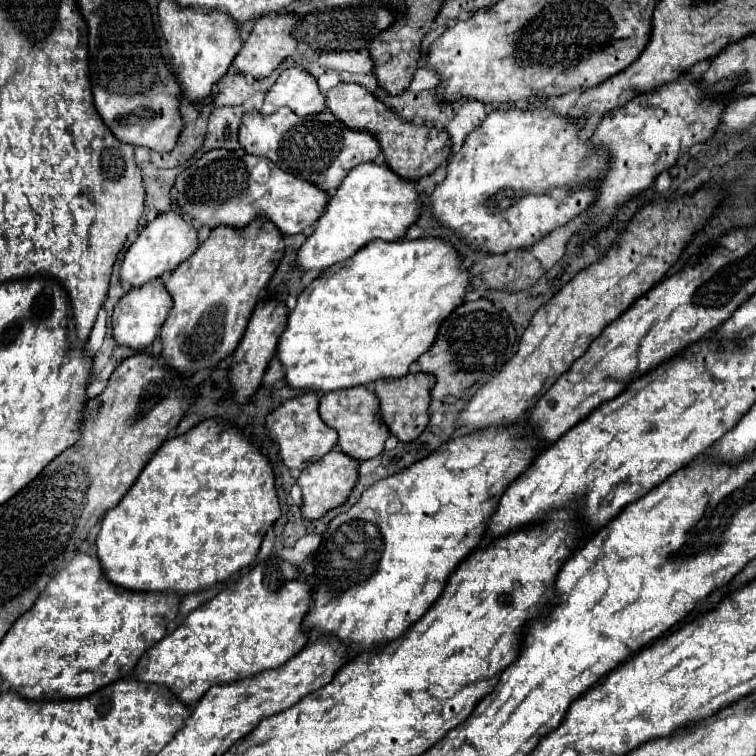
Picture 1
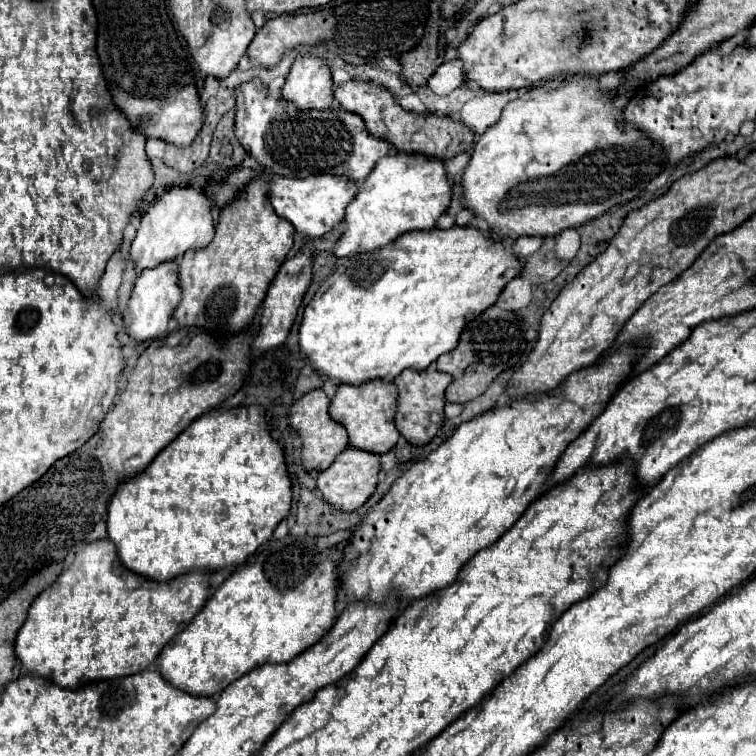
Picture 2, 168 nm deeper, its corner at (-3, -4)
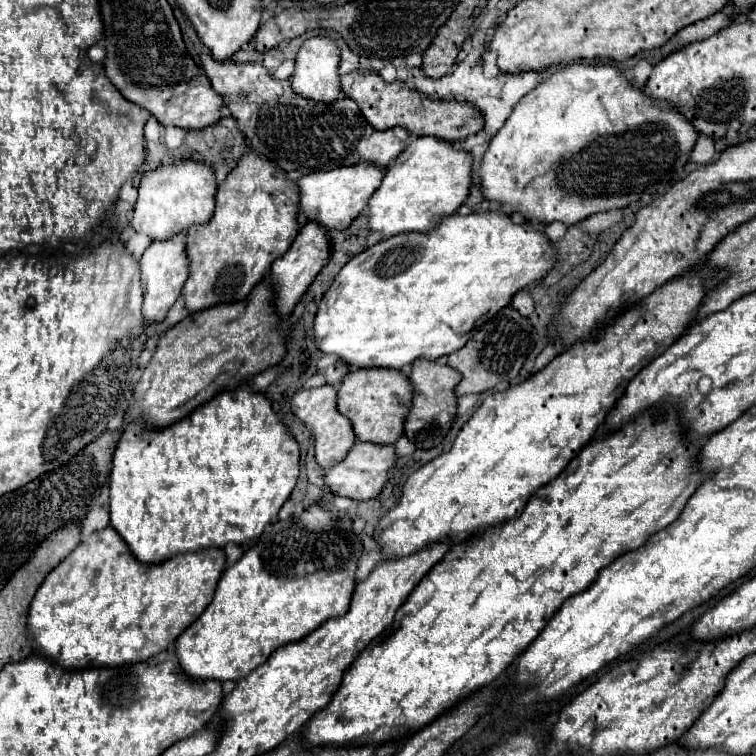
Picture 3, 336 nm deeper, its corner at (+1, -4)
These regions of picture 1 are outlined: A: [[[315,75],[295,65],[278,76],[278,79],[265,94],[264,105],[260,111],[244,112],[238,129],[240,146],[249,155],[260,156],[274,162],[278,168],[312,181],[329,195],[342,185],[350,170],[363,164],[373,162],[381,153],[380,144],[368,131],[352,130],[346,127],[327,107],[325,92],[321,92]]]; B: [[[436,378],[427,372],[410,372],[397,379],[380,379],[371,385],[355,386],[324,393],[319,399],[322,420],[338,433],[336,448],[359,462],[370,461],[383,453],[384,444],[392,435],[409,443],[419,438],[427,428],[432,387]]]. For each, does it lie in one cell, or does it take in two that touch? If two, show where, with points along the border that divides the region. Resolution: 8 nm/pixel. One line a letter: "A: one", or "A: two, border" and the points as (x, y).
A: two, border (327, 107), (318, 113), (303, 116), (286, 106), (278, 107), (271, 113), (259, 112)
B: two, border (371, 385), (379, 401), (381, 418), (392, 434)

